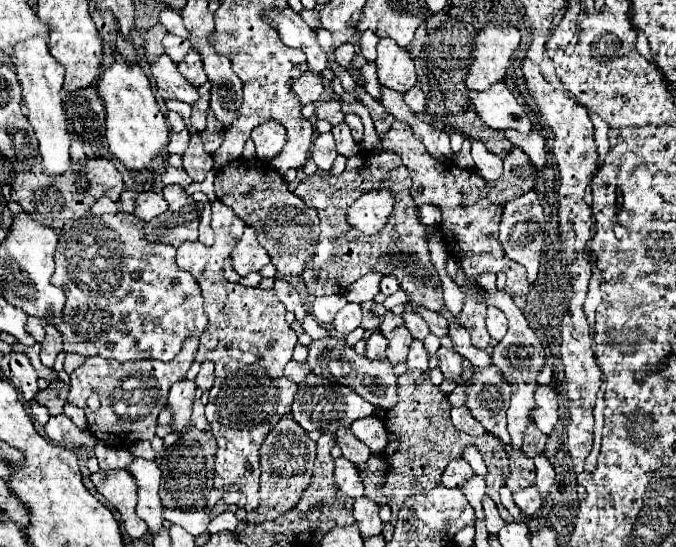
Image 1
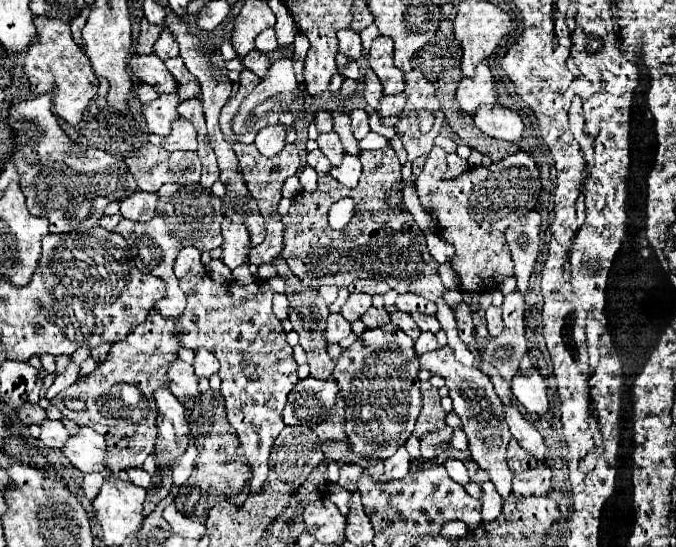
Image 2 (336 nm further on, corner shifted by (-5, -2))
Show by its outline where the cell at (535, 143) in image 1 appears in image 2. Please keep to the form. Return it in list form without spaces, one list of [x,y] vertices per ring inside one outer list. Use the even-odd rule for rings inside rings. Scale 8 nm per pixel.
[[[500,104],[478,108],[478,112],[474,114],[474,122],[484,134],[492,138],[500,138],[508,142],[520,142],[524,138],[526,126],[522,116],[518,116],[510,108],[502,108]]]

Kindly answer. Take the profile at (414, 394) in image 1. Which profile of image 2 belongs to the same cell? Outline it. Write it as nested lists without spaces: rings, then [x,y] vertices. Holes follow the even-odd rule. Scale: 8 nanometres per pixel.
[[[422,382],[420,390],[422,390],[422,412],[412,432],[412,436],[416,438],[424,438],[430,432],[438,432],[444,426],[444,418],[446,418],[446,412],[440,406],[438,390],[430,382]]]

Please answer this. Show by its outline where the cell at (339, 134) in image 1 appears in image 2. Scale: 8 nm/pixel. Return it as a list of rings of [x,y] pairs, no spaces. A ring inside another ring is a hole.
[[[328,132],[328,134],[320,134],[318,136],[318,148],[326,154],[326,158],[330,160],[332,166],[340,166],[342,158],[344,158],[344,148],[340,142],[340,136],[336,132]]]

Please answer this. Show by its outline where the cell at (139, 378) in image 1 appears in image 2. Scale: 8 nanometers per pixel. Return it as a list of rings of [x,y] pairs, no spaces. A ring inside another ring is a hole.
[[[156,310],[146,316],[146,322],[134,328],[124,342],[118,342],[110,348],[108,358],[96,366],[96,370],[84,380],[66,388],[60,396],[54,398],[54,404],[64,410],[64,416],[76,424],[90,426],[106,438],[110,456],[106,456],[106,466],[112,472],[126,470],[130,466],[142,466],[146,456],[154,450],[156,444],[156,414],[158,406],[154,392],[162,386],[168,386],[166,372],[172,362],[178,360],[180,338],[178,338],[178,320],[164,318]],[[66,398],[78,398],[86,402],[84,412],[72,412],[64,406]]]

